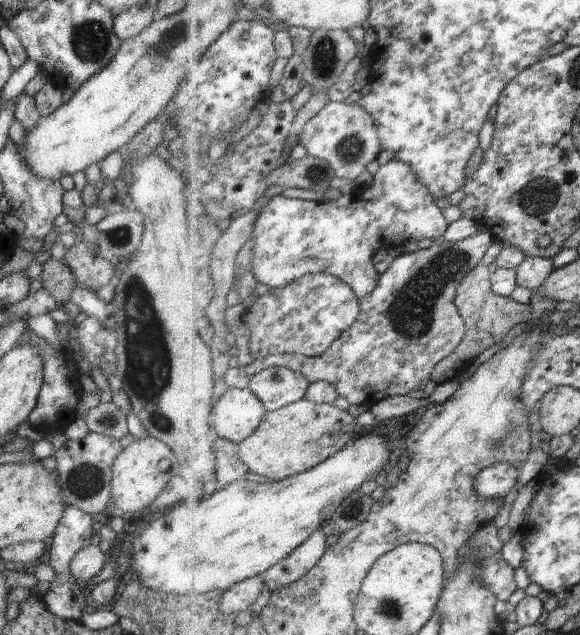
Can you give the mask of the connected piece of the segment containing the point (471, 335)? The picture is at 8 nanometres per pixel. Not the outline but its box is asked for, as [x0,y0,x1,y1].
[430,263,534,384]

